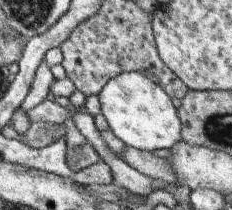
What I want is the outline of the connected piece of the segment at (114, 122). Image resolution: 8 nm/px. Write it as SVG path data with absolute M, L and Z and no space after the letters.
M123 71L98 95L101 113L112 134L126 146L142 151L173 149L182 140L182 125L178 112L163 88L138 71Z

